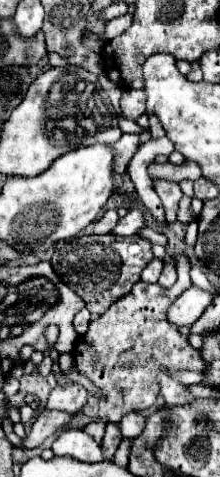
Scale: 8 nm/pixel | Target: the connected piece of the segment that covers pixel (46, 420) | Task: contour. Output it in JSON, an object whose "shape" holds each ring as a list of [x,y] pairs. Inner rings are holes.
{"shape":[[[44,409],[34,419],[28,435],[22,439],[22,449],[36,449],[36,447],[40,447],[46,437],[50,437],[56,431],[64,429],[70,421],[72,421],[72,417],[68,413],[64,413],[64,411],[48,411],[48,409]]]}

